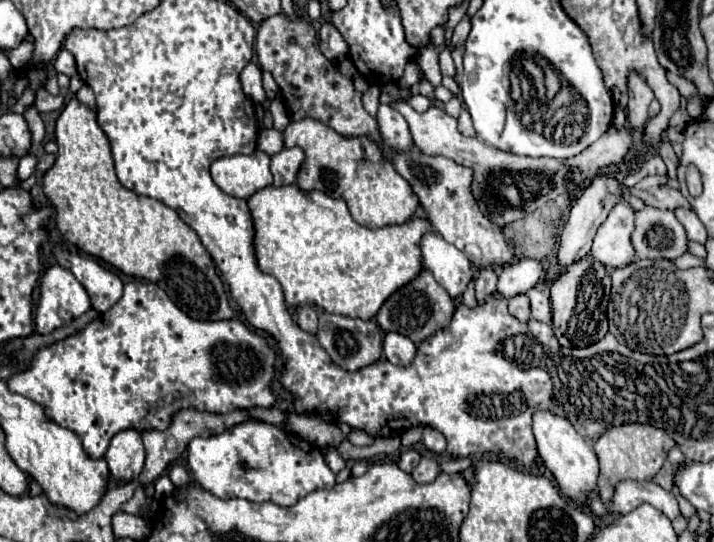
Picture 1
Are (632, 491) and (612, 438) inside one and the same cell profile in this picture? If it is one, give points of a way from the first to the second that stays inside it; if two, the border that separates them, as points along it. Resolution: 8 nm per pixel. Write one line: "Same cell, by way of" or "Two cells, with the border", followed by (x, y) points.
Two cells, with the border (597, 491), (600, 493), (601, 499), (607, 502), (610, 501), (611, 497), (614, 495), (615, 485), (618, 485), (622, 480), (651, 481)

